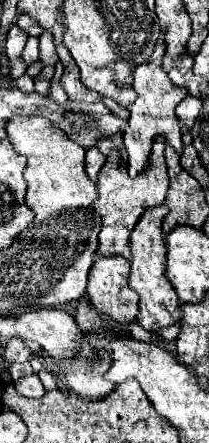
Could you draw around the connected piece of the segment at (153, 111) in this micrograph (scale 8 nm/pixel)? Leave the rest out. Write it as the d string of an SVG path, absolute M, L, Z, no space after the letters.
M164 33L160 35L154 53L150 55L148 63L142 63L134 69L134 91L136 91L136 101L130 107L130 119L128 119L128 127L124 133L124 147L128 151L128 171L134 177L136 173L140 173L146 167L152 143L156 135L164 135L166 143L170 143L178 153L182 153L182 137L180 137L180 125L176 121L176 105L188 95L184 87L176 87L166 71L162 69L162 57L166 51L166 43L164 43Z

